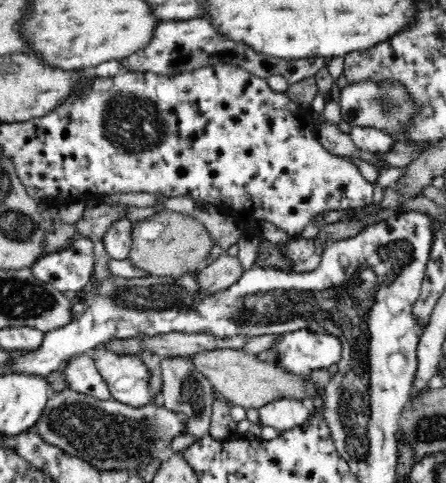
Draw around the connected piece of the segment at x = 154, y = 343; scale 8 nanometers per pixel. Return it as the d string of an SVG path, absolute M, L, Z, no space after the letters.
M206 329L206 331L198 331L198 333L178 333L178 331L164 333L164 335L150 337L148 341L138 341L136 337L124 339L124 341L116 339L116 341L108 341L106 345L110 345L114 351L130 351L134 355L138 355L140 349L146 347L148 351L154 351L164 359L164 357L172 357L172 355L194 357L202 351L224 351L224 349L242 351L242 347L248 341L250 341L250 335L216 337Z

